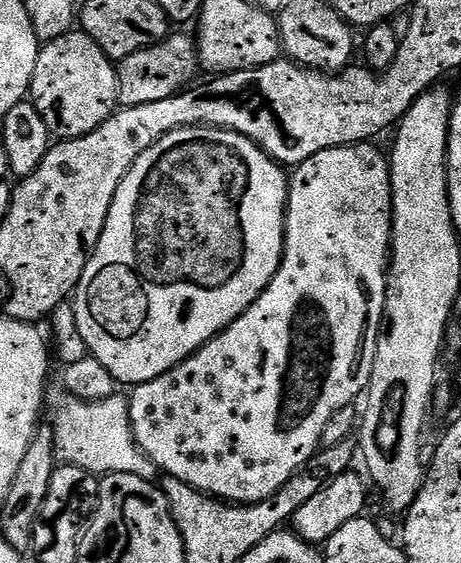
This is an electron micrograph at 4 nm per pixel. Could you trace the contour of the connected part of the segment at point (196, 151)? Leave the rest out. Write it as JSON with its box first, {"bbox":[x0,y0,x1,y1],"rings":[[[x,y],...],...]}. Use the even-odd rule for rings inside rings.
{"bbox":[71,127,290,385],"rings":[[[180,127],[167,134],[147,153],[143,153],[131,165],[127,177],[119,185],[115,197],[111,201],[111,209],[107,213],[107,225],[99,237],[99,245],[95,245],[92,255],[87,261],[87,269],[83,269],[83,277],[79,281],[71,304],[78,322],[79,331],[86,341],[86,349],[103,365],[118,384],[136,385],[155,381],[163,373],[175,369],[183,361],[187,361],[207,341],[211,341],[223,329],[227,329],[252,303],[271,285],[275,273],[281,264],[285,248],[285,210],[289,200],[290,176],[285,175],[286,168],[264,149],[246,135],[238,131],[230,131],[227,127]]]}

